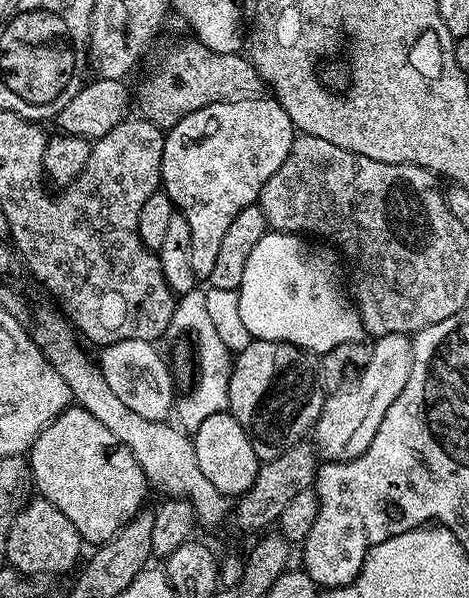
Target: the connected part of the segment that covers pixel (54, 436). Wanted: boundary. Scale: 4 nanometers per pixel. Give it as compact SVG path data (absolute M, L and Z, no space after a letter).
M79 406L68 407L61 416L48 423L42 434L38 434L30 449L30 463L35 491L58 506L58 510L74 522L81 541L88 543L89 540L92 546L105 544L111 536L118 534L118 530L122 530L122 526L126 526L126 522L130 522L130 518L145 507L147 500L144 499L150 493L148 479L131 451L118 438L114 438L97 418Z

